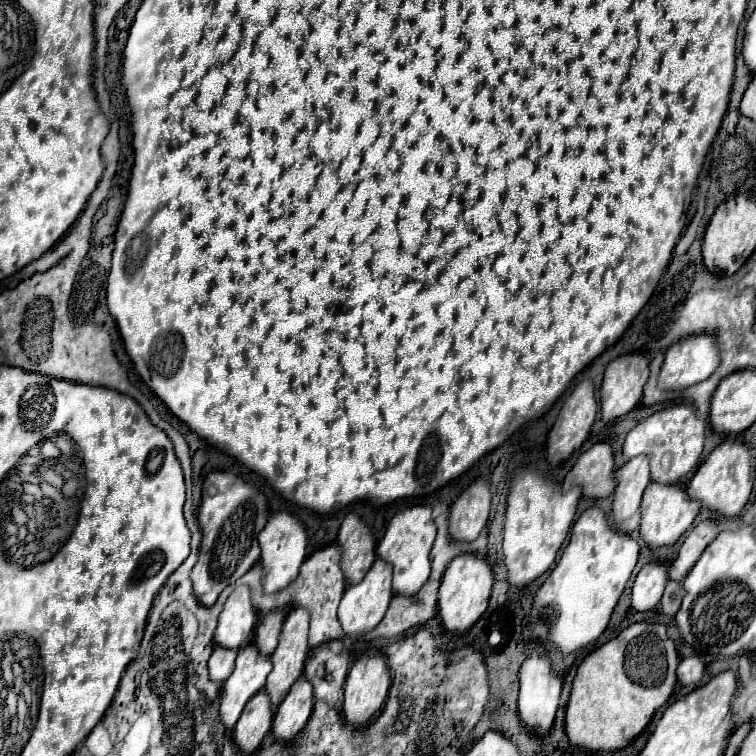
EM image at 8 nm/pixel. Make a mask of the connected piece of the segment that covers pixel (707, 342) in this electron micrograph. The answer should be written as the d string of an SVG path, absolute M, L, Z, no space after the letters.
M692 335L670 345L658 377L660 389L684 389L708 379L720 363L716 335Z

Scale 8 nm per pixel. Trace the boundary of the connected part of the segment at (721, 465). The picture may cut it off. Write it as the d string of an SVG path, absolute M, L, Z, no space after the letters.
M736 437L722 441L696 469L694 477L688 481L688 497L700 501L702 505L722 513L724 517L736 517L748 503L752 491L750 479L750 449Z

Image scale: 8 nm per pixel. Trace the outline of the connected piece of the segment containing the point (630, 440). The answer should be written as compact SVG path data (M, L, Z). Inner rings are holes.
M682 403L682 405L664 407L660 411L654 411L646 419L642 419L628 433L622 453L628 459L638 457L638 455L650 455L652 481L676 483L700 465L700 459L702 459L700 455L704 449L704 429L706 429L706 423L698 419L698 411L694 405Z

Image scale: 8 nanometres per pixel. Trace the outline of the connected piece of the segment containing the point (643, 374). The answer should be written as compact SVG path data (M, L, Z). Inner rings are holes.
M626 353L612 359L602 381L602 419L610 421L632 411L648 381L648 357L642 353Z

